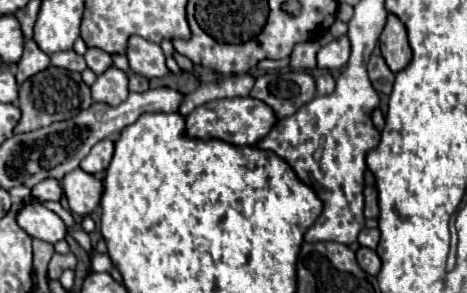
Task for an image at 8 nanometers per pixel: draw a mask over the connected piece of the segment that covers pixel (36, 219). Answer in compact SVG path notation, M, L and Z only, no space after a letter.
M42 205L22 207L16 213L16 221L30 237L36 237L48 243L56 243L66 237L66 225L62 223L62 219L54 211L48 211Z

